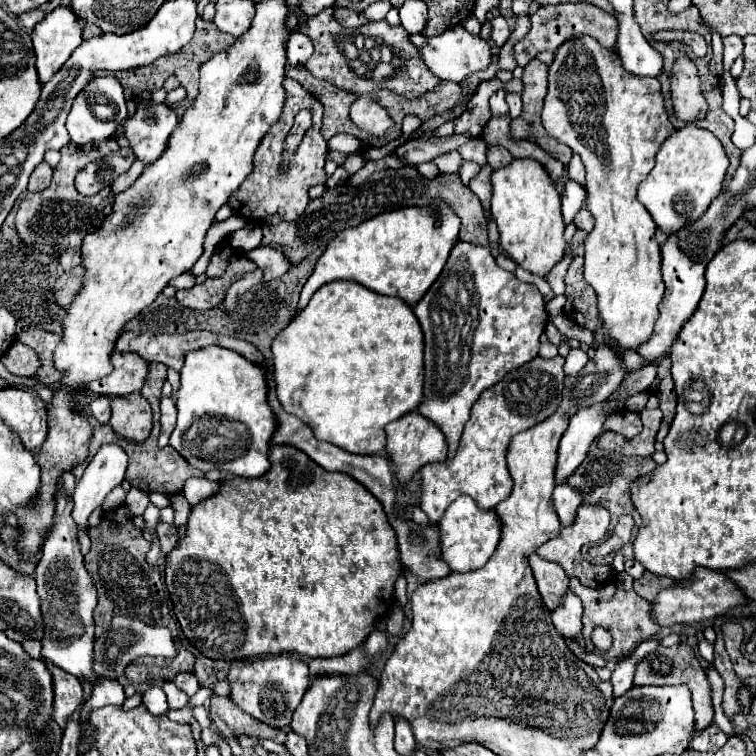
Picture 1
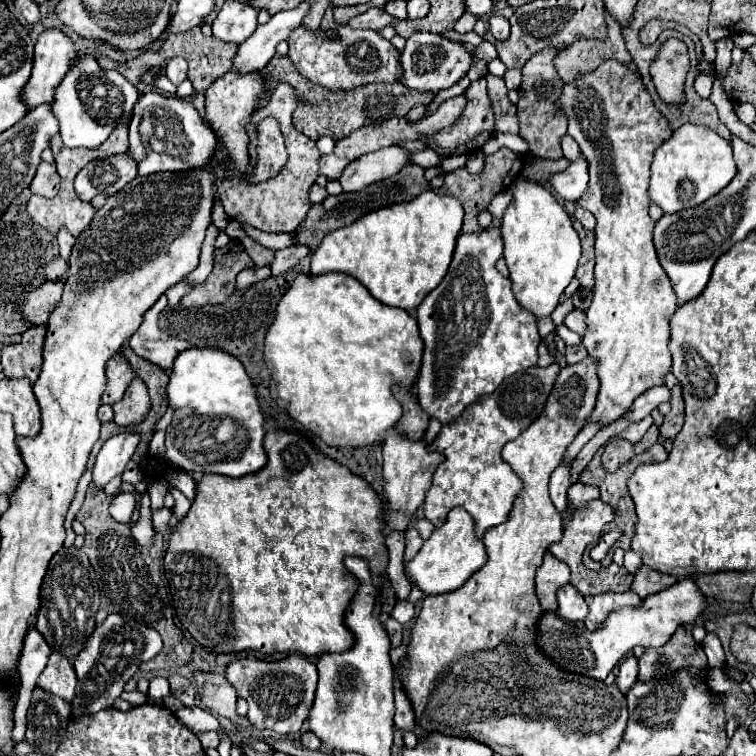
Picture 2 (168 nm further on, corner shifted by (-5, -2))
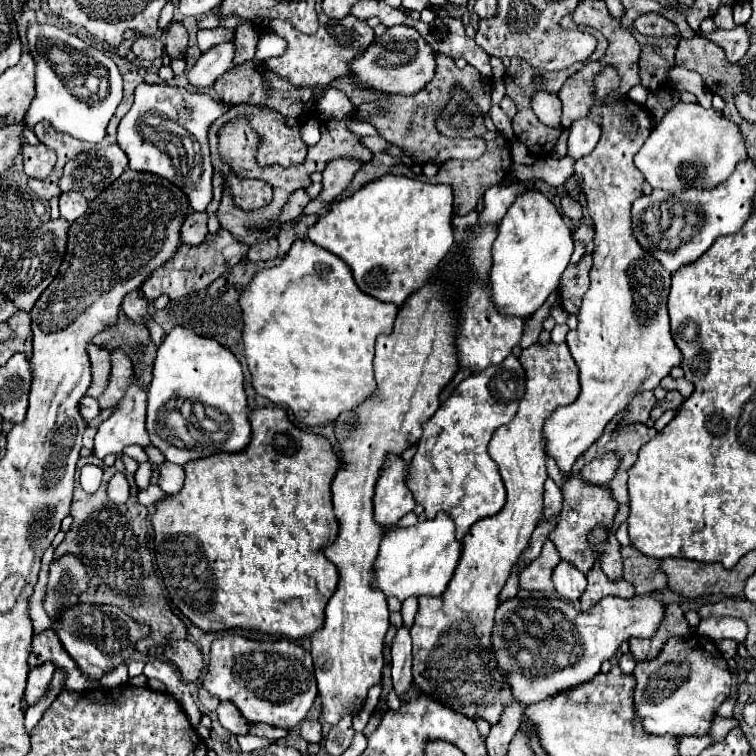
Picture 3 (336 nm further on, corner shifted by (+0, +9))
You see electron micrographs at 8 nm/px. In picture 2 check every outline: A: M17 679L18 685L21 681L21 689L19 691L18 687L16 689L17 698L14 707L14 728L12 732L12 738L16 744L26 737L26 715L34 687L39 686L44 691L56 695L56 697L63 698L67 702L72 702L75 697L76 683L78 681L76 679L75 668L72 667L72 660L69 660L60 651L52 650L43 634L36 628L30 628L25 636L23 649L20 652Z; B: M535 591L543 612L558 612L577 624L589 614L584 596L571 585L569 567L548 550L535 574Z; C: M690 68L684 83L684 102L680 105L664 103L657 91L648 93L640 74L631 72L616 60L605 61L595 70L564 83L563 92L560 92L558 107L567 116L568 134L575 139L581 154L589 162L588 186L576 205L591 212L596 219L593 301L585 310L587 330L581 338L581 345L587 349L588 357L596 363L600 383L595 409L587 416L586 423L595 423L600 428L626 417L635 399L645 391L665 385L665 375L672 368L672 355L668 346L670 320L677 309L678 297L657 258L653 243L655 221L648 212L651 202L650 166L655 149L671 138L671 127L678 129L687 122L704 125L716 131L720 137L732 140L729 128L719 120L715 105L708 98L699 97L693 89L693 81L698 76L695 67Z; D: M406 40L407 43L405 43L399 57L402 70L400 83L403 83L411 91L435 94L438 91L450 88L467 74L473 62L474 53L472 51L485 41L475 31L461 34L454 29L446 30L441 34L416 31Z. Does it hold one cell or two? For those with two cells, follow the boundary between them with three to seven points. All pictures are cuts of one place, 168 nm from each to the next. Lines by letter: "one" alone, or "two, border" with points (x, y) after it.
A: two, border (52, 650), (48, 654), (45, 666), (36, 678), (37, 685)
B: two, border (570, 582), (561, 585), (555, 591), (558, 611)
C: two, border (649, 93), (654, 106), (667, 120), (670, 127)
D: two, border (440, 34), (462, 43), (471, 51)

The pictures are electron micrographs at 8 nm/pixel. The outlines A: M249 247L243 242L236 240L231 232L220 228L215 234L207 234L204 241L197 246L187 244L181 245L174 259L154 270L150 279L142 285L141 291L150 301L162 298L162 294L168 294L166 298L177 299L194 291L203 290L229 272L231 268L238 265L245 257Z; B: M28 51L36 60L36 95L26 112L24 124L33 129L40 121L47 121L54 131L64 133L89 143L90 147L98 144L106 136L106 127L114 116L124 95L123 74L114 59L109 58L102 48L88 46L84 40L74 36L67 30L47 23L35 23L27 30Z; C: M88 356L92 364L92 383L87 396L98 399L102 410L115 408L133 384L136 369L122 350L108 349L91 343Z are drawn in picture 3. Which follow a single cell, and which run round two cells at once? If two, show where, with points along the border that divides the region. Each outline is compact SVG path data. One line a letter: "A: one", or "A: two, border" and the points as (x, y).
A: one
B: one
C: two, border (111, 351), (109, 379), (98, 398)

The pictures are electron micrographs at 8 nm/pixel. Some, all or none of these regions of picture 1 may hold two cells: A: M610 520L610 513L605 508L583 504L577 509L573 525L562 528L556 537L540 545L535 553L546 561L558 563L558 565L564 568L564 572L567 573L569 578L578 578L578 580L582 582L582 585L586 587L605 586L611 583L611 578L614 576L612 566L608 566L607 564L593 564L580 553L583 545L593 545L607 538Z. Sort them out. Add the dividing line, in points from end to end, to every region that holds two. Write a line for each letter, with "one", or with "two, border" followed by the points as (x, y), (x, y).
A: one

